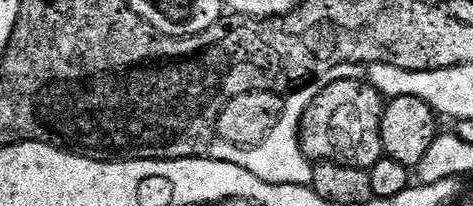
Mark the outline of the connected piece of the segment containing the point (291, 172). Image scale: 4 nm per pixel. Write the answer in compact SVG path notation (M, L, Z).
M342 63L340 66L333 67L328 73L319 75L313 83L294 89L284 99L282 118L277 122L277 126L273 126L273 130L269 130L269 134L260 144L252 148L238 148L233 146L233 142L225 142L217 138L211 143L210 159L241 166L241 170L249 170L249 174L253 174L253 178L261 178L261 182L269 182L277 186L301 186L302 188L310 186L313 182L315 164L301 150L299 137L299 123L305 110L334 82L363 80L365 77L366 69L361 64Z

